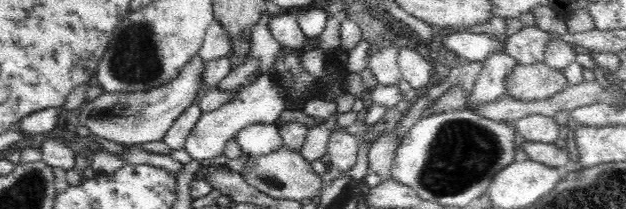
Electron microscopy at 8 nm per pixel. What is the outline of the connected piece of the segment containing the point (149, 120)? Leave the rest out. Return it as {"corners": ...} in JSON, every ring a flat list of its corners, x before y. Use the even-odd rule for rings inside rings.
{"corners":[[195,55,173,81,161,87,138,93,103,92,79,109,79,125,88,128,94,136,125,146,139,147,143,143,161,142,167,131,170,131,171,125,183,115,187,107,193,105,203,84,204,65,200,56]]}

